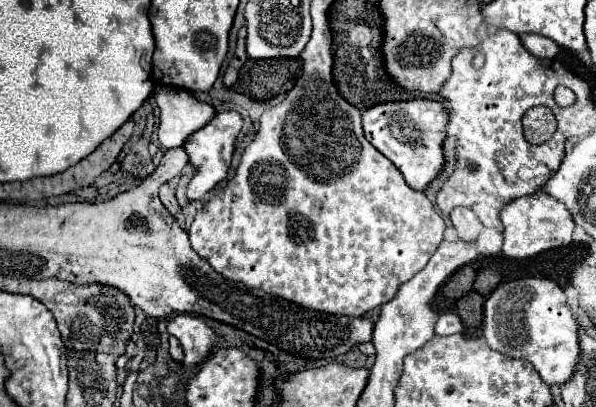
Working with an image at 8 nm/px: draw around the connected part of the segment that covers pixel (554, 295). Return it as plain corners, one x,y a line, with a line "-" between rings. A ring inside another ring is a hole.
525,277
499,285
485,303
483,323
483,337
491,349
529,361
547,385
561,385
573,375
579,355
579,325
563,289
555,281

